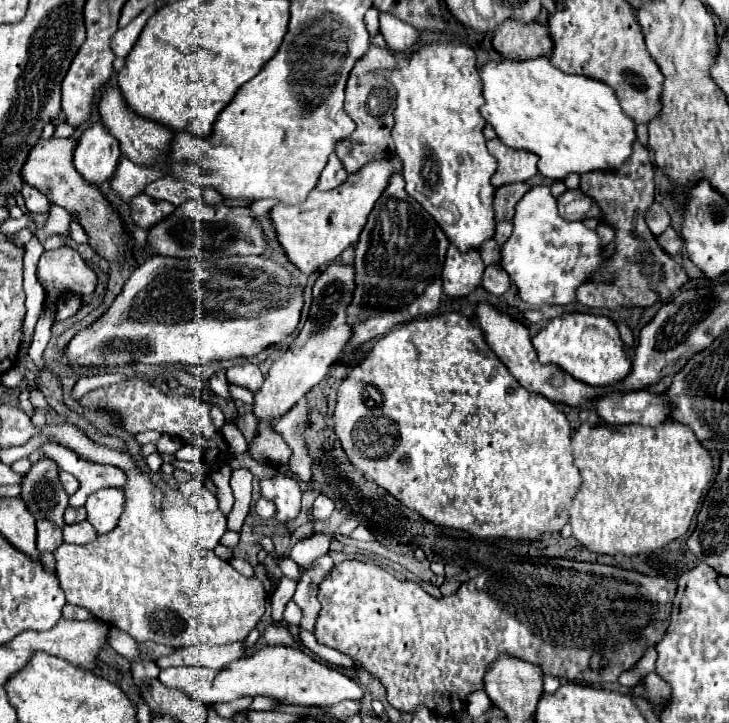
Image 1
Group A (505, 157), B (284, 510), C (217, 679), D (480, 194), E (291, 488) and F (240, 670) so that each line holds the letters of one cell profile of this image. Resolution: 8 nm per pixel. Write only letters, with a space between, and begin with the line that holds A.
A
B E
C F
D

